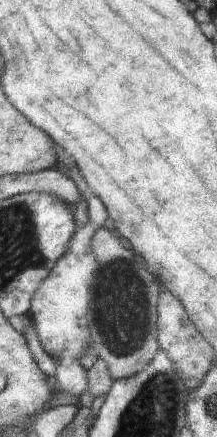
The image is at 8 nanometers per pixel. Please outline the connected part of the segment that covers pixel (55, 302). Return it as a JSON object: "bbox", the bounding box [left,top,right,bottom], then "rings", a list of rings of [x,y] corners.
{"bbox":[27,163,108,406],"rings":[[[57,163],[55,167],[74,180],[80,197],[87,202],[88,221],[84,227],[75,231],[69,251],[56,263],[45,282],[41,283],[41,287],[33,294],[27,314],[34,323],[42,348],[50,357],[57,359],[57,363],[59,363],[59,365],[56,365],[55,375],[58,391],[69,394],[73,399],[76,399],[76,404],[73,405],[79,406],[79,397],[87,387],[87,373],[77,359],[90,349],[88,311],[91,305],[92,283],[95,281],[96,271],[99,270],[99,263],[92,250],[92,237],[94,231],[97,231],[97,228],[105,223],[108,211],[103,202],[87,185],[77,165],[68,168]]]}

